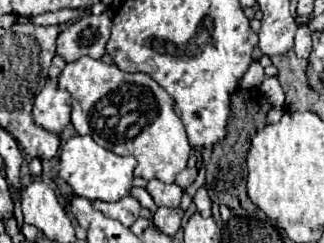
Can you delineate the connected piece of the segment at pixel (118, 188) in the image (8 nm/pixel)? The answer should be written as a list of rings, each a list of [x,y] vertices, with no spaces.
[[[73,136],[61,148],[59,176],[73,188],[77,196],[85,196],[89,200],[117,202],[133,188],[135,166],[137,160],[133,156],[117,156],[111,150],[101,148],[91,136]]]

